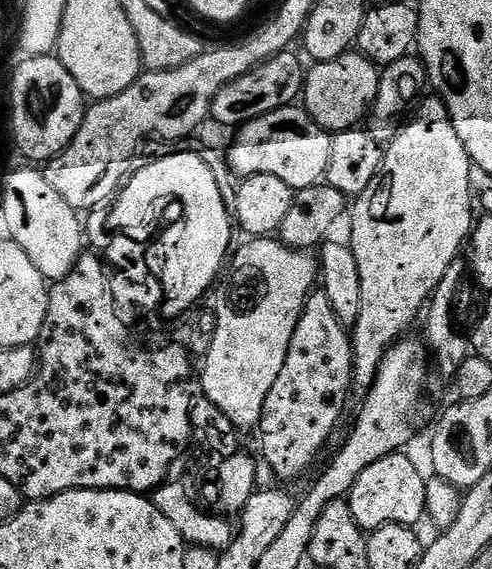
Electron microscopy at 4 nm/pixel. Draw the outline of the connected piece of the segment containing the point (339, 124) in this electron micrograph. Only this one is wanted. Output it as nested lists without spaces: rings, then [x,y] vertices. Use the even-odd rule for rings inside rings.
[[[354,49],[332,61],[314,63],[306,73],[304,110],[325,131],[337,133],[357,128],[361,124],[358,122],[371,114],[374,101],[378,98],[379,78],[378,66]]]

